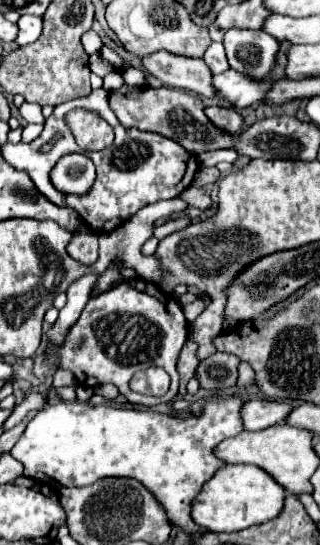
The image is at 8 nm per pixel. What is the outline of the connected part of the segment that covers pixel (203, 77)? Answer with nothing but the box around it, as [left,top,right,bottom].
[143,51,219,99]

